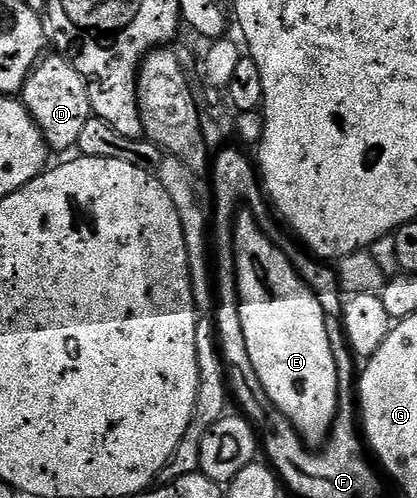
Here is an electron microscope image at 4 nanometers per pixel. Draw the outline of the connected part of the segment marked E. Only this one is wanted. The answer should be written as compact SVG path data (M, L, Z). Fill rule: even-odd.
M237 211L232 245L236 251L236 287L240 294L242 334L246 334L246 350L250 350L250 362L254 366L259 391L268 395L269 402L276 407L273 409L296 429L297 437L308 443L305 445L323 445L331 433L340 405L338 366L330 346L329 319L324 315L324 307L308 289L290 258L278 250L275 239L257 226L251 212Z

